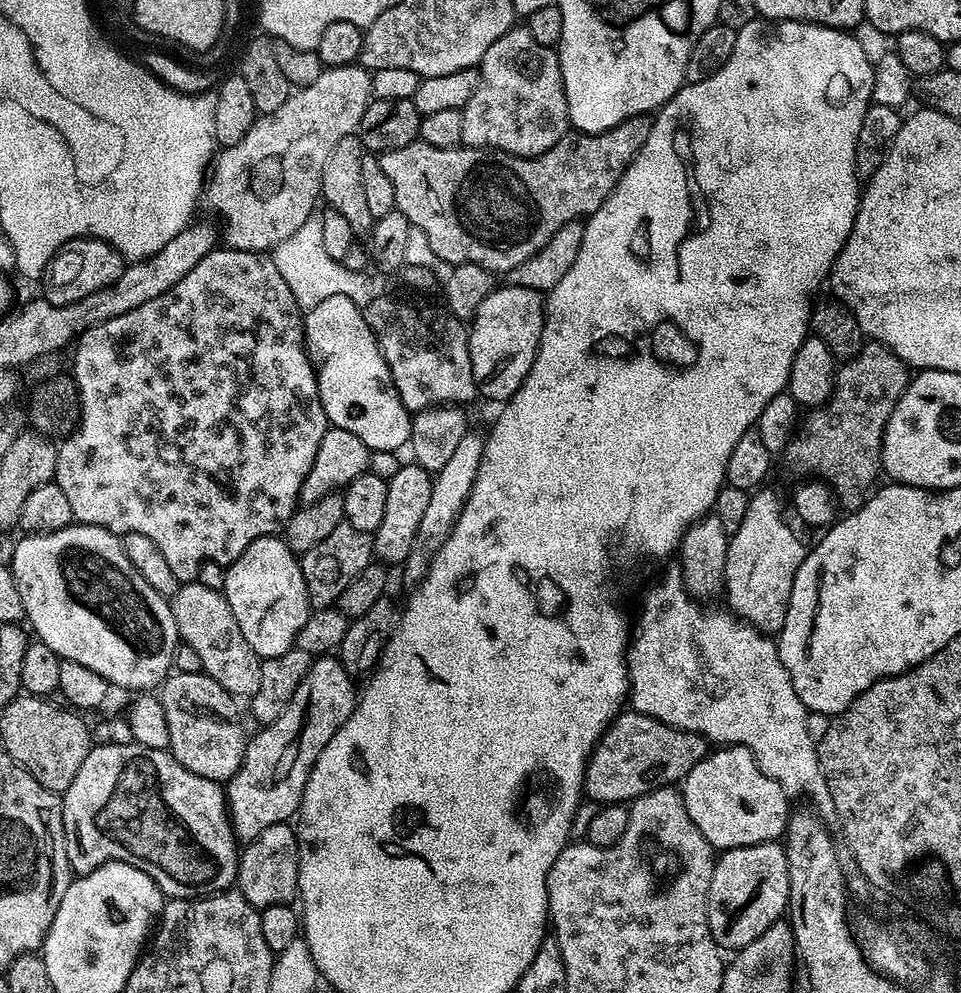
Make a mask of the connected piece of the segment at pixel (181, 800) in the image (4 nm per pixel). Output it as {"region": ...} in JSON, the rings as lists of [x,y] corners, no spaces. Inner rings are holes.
{"region":[[[135,742],[128,745],[116,745],[114,743],[106,745],[94,746],[86,754],[86,762],[82,762],[82,770],[78,770],[78,774],[74,774],[74,782],[70,782],[70,786],[62,793],[62,803],[64,805],[64,841],[66,842],[66,858],[68,859],[68,867],[72,869],[73,873],[85,874],[92,872],[98,866],[102,866],[108,860],[121,860],[130,866],[134,866],[138,870],[142,870],[146,874],[150,874],[150,878],[156,885],[160,887],[160,891],[164,893],[165,897],[175,898],[177,900],[187,900],[189,898],[199,898],[202,896],[214,896],[218,892],[227,892],[237,883],[238,873],[240,870],[240,853],[241,849],[238,847],[235,832],[232,831],[232,822],[228,814],[228,801],[226,799],[226,792],[223,787],[215,780],[207,780],[198,774],[194,774],[190,770],[186,770],[186,766],[182,766],[174,757],[171,752],[162,748],[147,748]]]}

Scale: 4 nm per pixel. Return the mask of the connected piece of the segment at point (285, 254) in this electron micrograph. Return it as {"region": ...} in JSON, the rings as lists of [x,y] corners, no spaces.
{"region":[[[313,218],[298,226],[290,238],[271,249],[270,255],[274,266],[278,266],[278,274],[286,278],[286,286],[290,286],[290,294],[294,294],[301,310],[318,306],[318,302],[326,302],[326,298],[335,296],[345,296],[354,301],[361,299],[361,273],[348,270],[343,262],[326,254],[326,249],[322,247],[322,226],[319,219]]]}

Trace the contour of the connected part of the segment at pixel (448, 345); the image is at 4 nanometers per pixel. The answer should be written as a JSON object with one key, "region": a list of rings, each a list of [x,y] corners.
{"region":[[[376,296],[368,305],[363,305],[362,311],[364,321],[370,326],[386,358],[386,366],[390,370],[400,400],[409,413],[424,412],[433,406],[468,406],[472,399],[477,399],[476,379],[470,366],[468,328],[465,321],[453,316],[443,307],[415,304],[412,300],[399,300],[396,296]]]}

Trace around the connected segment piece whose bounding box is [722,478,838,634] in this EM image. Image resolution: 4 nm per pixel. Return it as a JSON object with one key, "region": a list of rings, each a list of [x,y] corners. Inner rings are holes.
{"region":[[[816,478],[807,482],[809,484],[798,485],[788,501],[769,486],[761,487],[748,501],[742,526],[731,533],[728,541],[722,589],[723,595],[728,595],[727,607],[765,634],[776,634],[783,628],[794,578],[802,562],[806,562],[812,553],[814,538],[819,537],[838,516],[831,487]]]}

